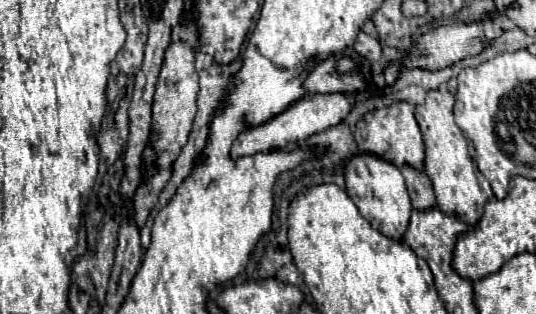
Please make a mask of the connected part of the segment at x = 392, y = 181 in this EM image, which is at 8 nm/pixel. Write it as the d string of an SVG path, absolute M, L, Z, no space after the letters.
M355 155L345 163L345 183L347 195L357 205L359 213L371 223L371 227L389 239L401 241L413 211L401 171L393 163L387 163L375 155Z

